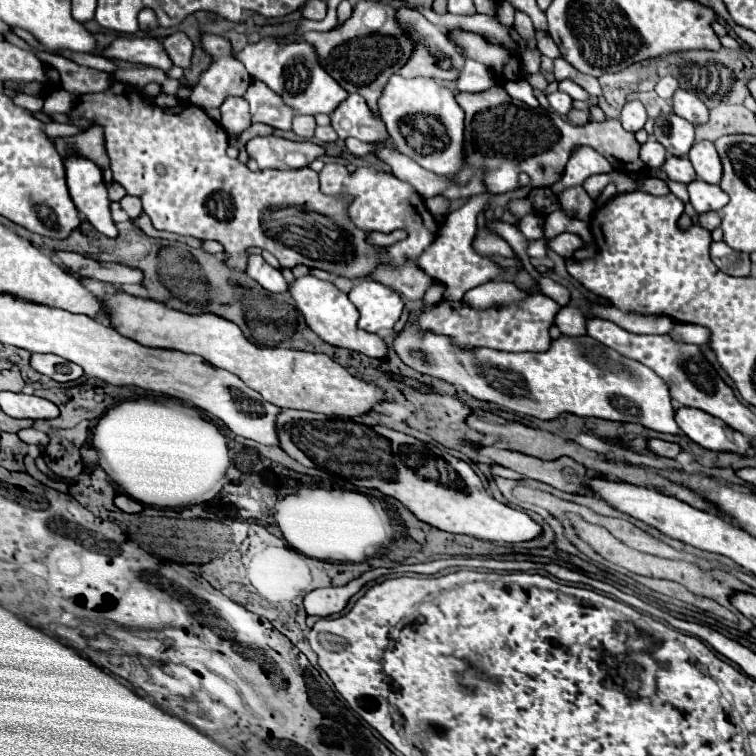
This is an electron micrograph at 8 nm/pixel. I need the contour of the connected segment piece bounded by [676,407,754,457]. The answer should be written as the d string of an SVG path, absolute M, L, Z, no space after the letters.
M682 407L676 411L678 427L700 447L716 453L736 453L736 455L752 455L754 445L742 433L726 427L726 423L706 415L704 411Z

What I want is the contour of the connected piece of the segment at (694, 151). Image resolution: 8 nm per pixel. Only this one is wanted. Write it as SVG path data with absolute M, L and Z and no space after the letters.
M710 141L694 143L694 147L688 153L688 159L692 161L698 179L702 179L706 183L714 183L714 185L720 183L722 163L720 163L714 143L710 143Z

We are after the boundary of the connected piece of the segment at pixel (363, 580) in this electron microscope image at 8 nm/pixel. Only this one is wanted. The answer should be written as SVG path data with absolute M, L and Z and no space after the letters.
M370 569L366 573L362 573L358 579L342 585L342 587L328 587L328 589L314 589L304 597L304 607L308 615L316 615L316 617L328 617L334 613L340 613L348 599L352 595L356 595L368 581L374 581L382 575L392 573L392 569Z

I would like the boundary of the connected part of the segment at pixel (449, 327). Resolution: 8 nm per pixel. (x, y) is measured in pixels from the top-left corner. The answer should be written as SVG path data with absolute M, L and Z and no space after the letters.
M532 293L528 299L490 307L490 309L474 309L466 305L464 301L450 301L444 299L432 309L424 311L418 317L418 329L430 331L434 335L446 335L452 339L452 343L460 349L498 349L498 351L548 351L550 349L550 327L554 325L556 313L560 311L560 305L546 297L544 293Z

